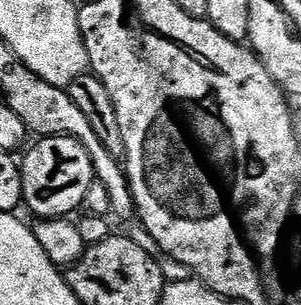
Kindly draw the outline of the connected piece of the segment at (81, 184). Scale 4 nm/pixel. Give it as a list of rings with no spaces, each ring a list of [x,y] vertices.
[[[67,135],[41,136],[21,158],[23,204],[37,218],[65,218],[81,208],[88,186],[96,178],[94,163],[83,143]]]

